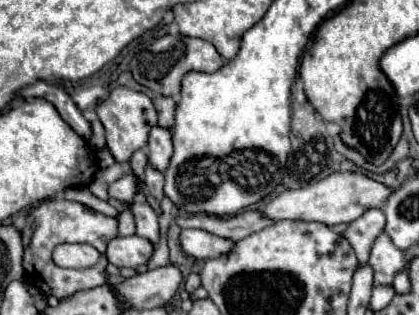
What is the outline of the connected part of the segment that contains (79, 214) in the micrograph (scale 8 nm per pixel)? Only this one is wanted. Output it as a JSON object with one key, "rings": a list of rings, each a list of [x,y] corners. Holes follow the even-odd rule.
{"rings":[[[44,200],[40,206],[36,206],[28,220],[28,223],[21,231],[22,242],[24,247],[24,270],[30,276],[30,280],[38,286],[42,286],[48,294],[54,294],[56,298],[66,298],[72,296],[78,290],[88,290],[88,288],[96,288],[102,286],[108,278],[106,274],[106,246],[112,238],[116,238],[116,226],[118,226],[118,218],[110,218],[104,214],[98,214],[78,202],[70,202],[70,200]],[[62,242],[86,242],[92,244],[102,256],[100,260],[84,270],[70,270],[70,268],[62,268],[56,266],[52,262],[52,250],[62,244]]]}

